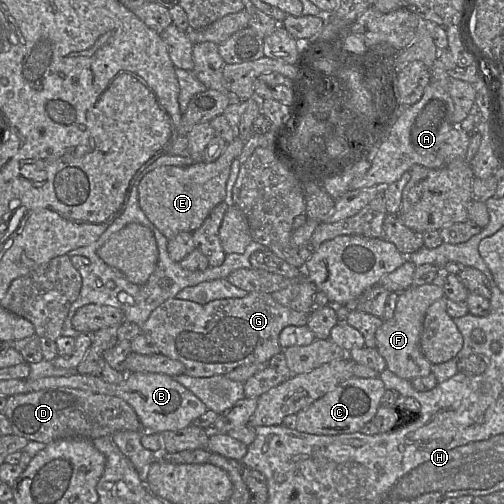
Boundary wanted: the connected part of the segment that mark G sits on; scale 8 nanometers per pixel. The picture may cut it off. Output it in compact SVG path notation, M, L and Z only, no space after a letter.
M250 292L243 298L226 298L199 304L189 300L171 298L156 308L142 325L142 333L150 337L159 352L182 362L185 374L192 377L227 375L235 368L249 364L268 364L277 353L283 351L279 335L287 326L305 326L310 313L285 307L274 300L271 294Z

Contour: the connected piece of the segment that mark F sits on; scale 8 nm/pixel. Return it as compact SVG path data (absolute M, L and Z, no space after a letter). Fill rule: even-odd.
M433 283L422 286L411 286L399 293L394 315L385 320L376 331L376 349L384 358L387 368L395 375L412 380L427 376L432 372L432 364L425 358L420 349L420 336L428 308L444 295L443 287Z

